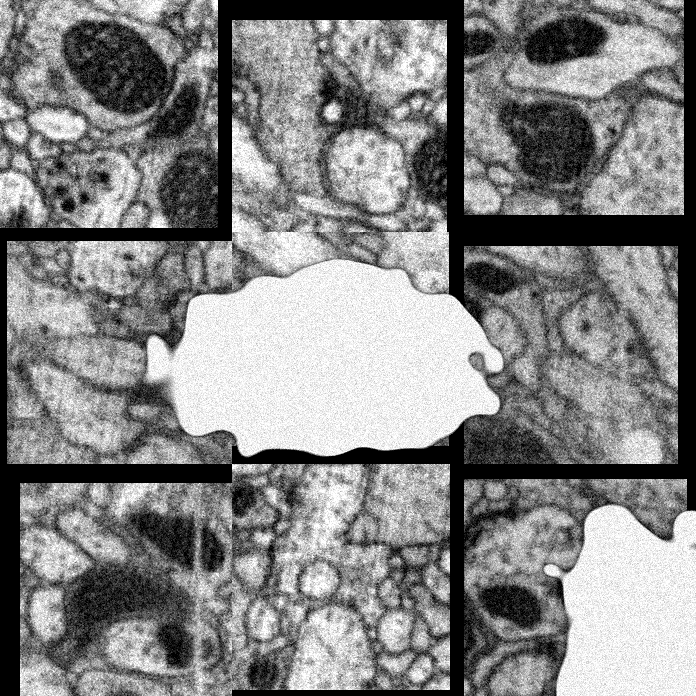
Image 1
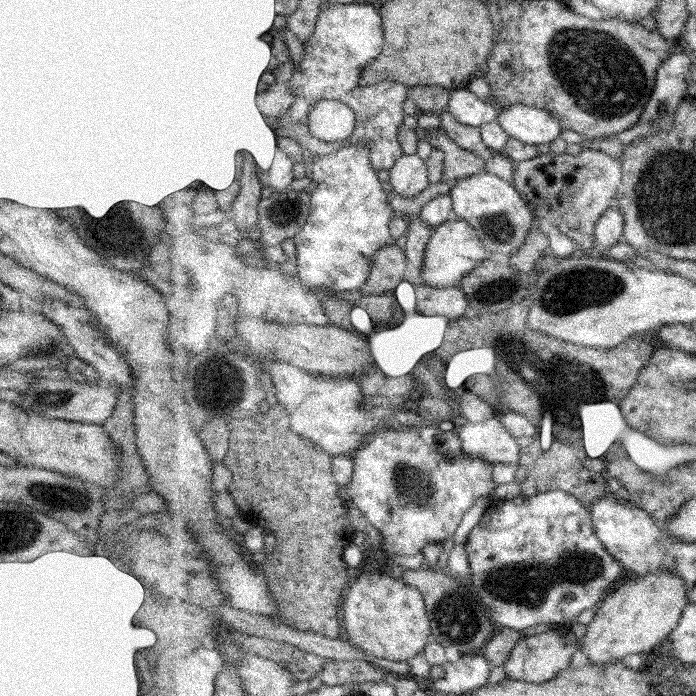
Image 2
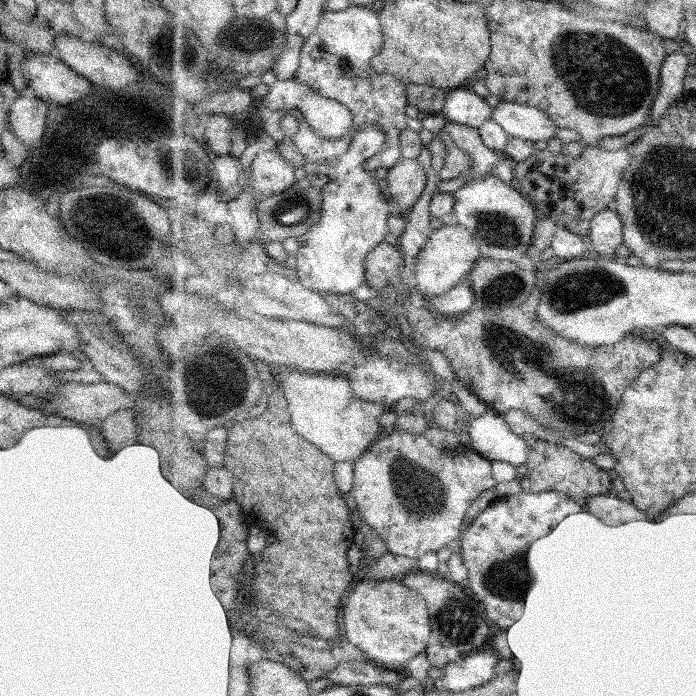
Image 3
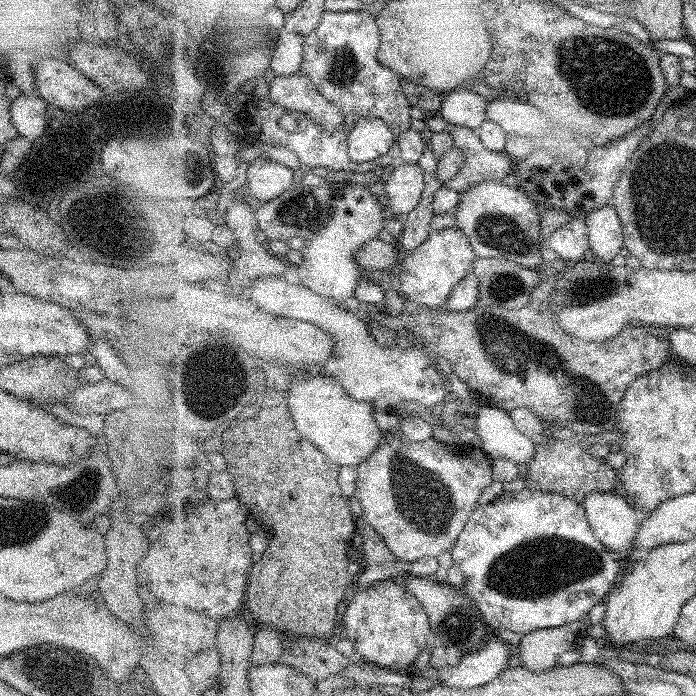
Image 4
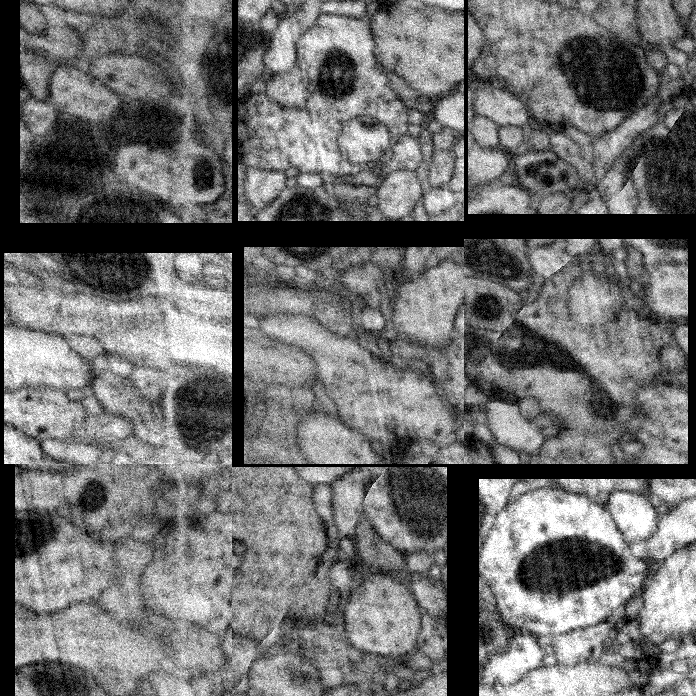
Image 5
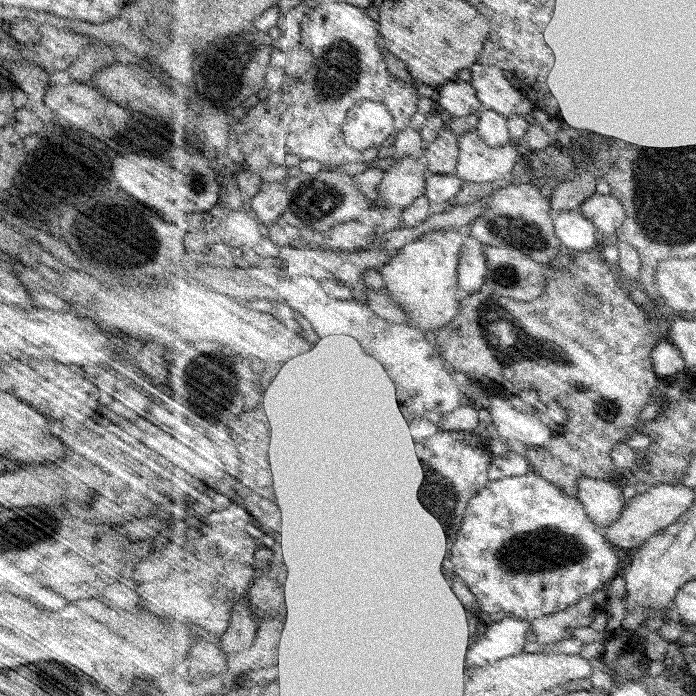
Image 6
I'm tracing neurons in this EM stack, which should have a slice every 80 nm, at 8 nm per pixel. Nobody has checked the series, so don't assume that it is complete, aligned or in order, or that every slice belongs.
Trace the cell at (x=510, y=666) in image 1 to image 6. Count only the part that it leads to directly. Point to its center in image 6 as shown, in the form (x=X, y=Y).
(x=556, y=628)

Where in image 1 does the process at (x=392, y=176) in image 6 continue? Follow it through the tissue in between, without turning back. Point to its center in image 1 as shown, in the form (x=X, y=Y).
(x=396, y=631)

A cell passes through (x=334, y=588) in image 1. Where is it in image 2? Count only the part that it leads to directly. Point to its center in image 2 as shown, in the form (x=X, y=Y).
(x=331, y=121)

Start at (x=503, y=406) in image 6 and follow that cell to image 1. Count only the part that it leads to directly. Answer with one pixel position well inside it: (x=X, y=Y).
(x=475, y=196)

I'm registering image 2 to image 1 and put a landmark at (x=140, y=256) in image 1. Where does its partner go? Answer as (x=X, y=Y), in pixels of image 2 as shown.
(x=366, y=247)

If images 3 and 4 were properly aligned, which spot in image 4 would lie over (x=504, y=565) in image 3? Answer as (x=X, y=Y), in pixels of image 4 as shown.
(x=504, y=565)

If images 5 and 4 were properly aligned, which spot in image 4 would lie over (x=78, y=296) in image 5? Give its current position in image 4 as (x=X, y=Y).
(x=86, y=262)

